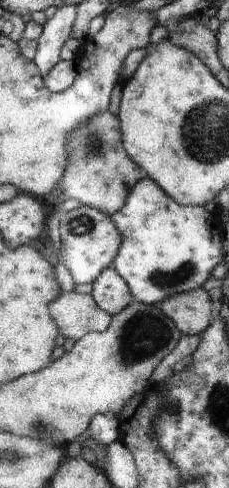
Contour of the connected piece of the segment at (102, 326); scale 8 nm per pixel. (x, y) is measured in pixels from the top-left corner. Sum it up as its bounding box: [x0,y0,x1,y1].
[49,291,112,341]

